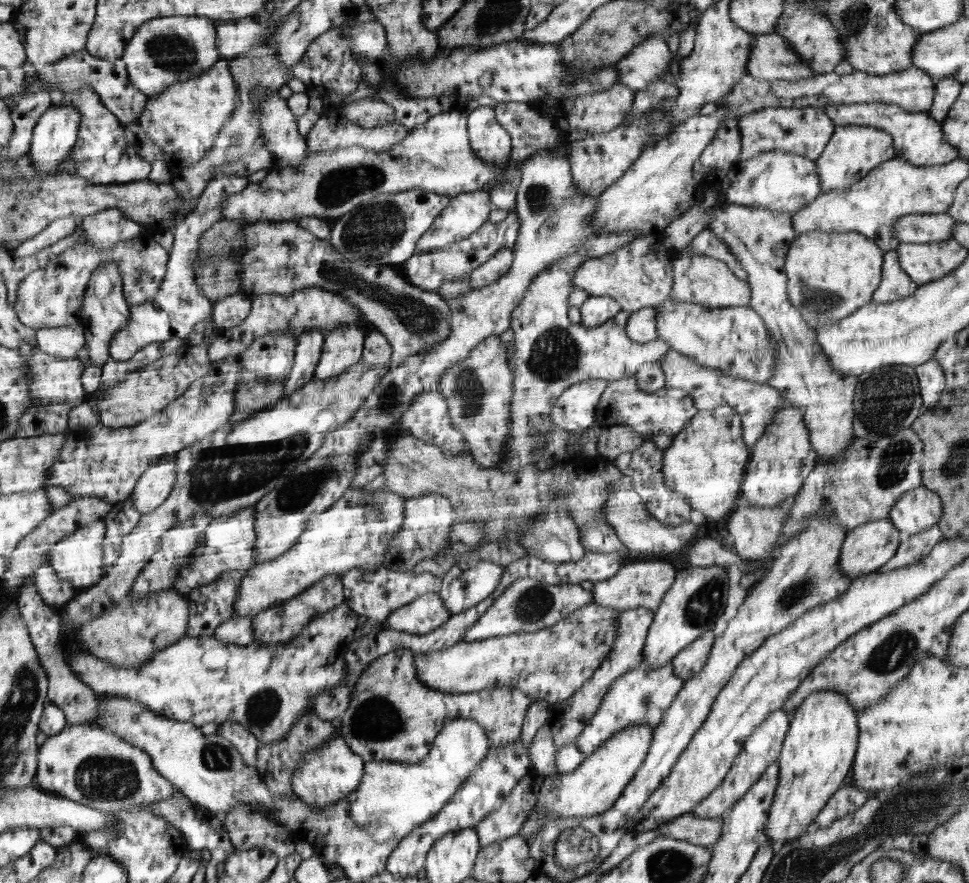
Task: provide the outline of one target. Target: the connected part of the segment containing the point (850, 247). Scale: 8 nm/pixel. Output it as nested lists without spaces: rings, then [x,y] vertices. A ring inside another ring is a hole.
[[[811,230],[799,234],[785,258],[787,297],[812,328],[845,319],[873,301],[873,292],[882,278],[883,253],[873,240],[855,230]]]

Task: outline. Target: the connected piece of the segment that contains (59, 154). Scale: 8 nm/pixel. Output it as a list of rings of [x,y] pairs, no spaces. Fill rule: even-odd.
[[[51,106],[38,119],[28,156],[34,170],[52,175],[75,146],[80,121],[74,106]]]

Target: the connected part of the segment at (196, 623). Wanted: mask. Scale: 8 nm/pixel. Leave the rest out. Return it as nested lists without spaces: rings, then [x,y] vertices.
[[[224,572],[212,584],[200,586],[185,597],[189,606],[186,634],[212,637],[216,627],[235,615],[235,600],[244,572]]]

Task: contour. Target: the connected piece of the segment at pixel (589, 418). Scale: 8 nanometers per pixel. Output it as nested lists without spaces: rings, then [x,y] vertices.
[[[588,379],[570,385],[552,410],[552,422],[571,433],[586,432],[596,423],[597,404],[608,380]]]

